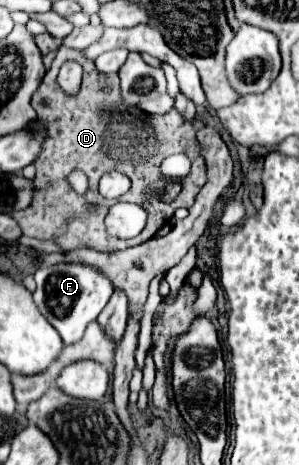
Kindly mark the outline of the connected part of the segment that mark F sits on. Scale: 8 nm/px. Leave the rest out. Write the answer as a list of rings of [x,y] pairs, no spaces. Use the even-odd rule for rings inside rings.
[[[56,264],[50,268],[40,268],[34,272],[34,278],[38,284],[34,292],[34,302],[50,320],[50,324],[58,328],[64,346],[74,344],[82,338],[86,326],[98,318],[114,292],[110,282],[106,282],[106,278],[98,274],[98,270],[78,264]]]

